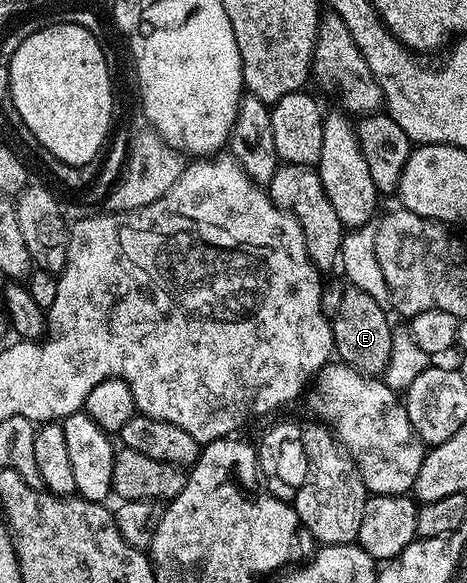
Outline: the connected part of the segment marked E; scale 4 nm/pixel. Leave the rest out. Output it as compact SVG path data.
M347 285L342 294L341 305L332 321L332 340L335 355L361 375L381 375L391 358L393 326L390 326L387 309L363 293L358 287Z

